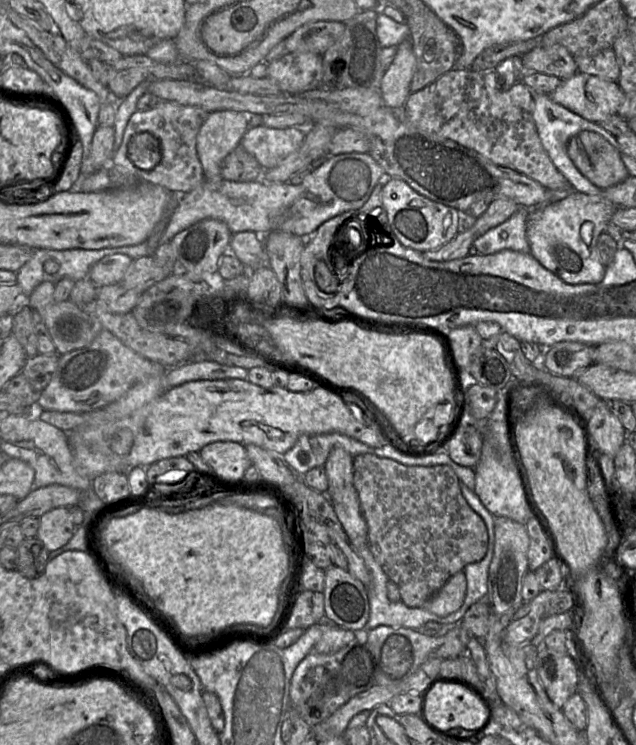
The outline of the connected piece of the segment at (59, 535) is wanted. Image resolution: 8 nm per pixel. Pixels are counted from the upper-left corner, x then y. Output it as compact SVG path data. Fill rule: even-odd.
M55 508L39 518L36 538L49 552L52 552L66 545L76 528L68 508Z

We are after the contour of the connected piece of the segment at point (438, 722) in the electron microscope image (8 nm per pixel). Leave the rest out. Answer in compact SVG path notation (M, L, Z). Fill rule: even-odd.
M443 682L436 684L425 701L427 719L441 729L478 729L489 720L491 710L473 687Z

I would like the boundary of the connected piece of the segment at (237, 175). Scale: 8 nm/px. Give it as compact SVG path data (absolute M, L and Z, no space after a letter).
M241 144L237 145L222 161L223 179L233 182L254 182L263 177L263 168Z

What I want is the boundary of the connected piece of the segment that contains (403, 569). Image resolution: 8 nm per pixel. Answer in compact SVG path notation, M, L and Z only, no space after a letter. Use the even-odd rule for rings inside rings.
M365 453L353 458L353 485L357 491L361 512L367 524L370 550L388 579L398 586L401 601L408 607L424 607L425 603L443 587L450 577L457 572L464 570L468 564L479 562L487 553L488 533L485 523L481 517L471 509L464 499L460 489L459 478L451 467L446 465L407 466L391 459Z

